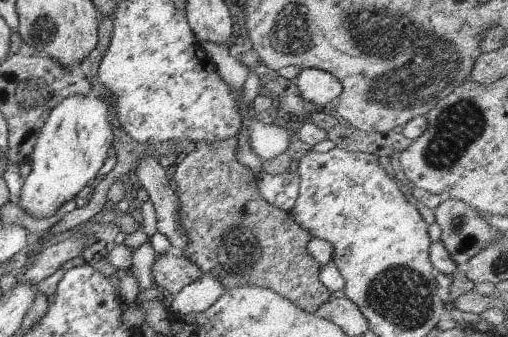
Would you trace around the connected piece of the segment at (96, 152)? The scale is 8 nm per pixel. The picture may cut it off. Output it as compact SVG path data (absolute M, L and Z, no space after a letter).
M74 95L51 110L39 130L31 154L31 172L20 190L18 204L26 214L34 218L54 216L62 204L72 198L78 200L82 188L98 178L113 141L108 107L106 101L96 95Z

